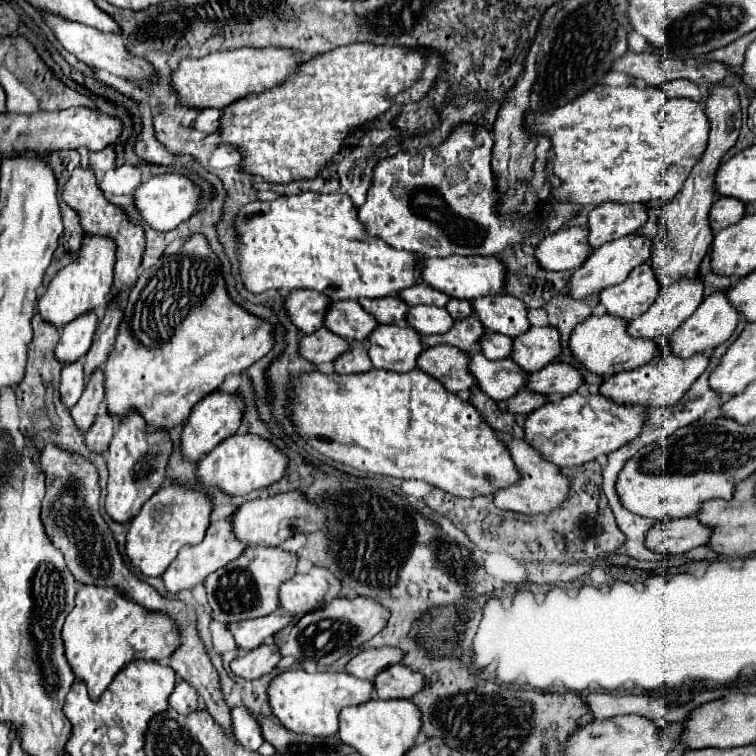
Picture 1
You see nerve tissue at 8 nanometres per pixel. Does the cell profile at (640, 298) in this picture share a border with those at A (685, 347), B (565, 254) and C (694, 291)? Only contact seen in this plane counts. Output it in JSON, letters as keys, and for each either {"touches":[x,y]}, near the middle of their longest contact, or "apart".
{"A":"apart","B":"apart","C":{"touches":[647,308]}}

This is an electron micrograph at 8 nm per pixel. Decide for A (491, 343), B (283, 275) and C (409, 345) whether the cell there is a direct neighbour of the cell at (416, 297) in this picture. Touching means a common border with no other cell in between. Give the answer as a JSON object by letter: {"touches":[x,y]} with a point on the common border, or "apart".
{"A":"apart","B":{"touches":[409,288]},"C":"apart"}

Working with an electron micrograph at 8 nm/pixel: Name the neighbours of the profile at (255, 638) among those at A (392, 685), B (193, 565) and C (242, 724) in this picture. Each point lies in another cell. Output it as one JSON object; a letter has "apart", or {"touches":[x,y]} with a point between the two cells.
{"A":"apart","B":"apart","C":"apart"}

